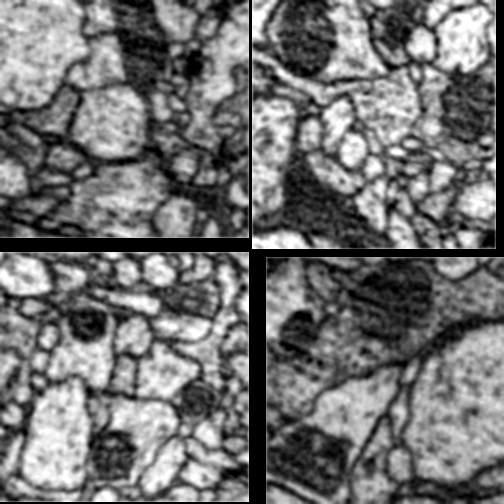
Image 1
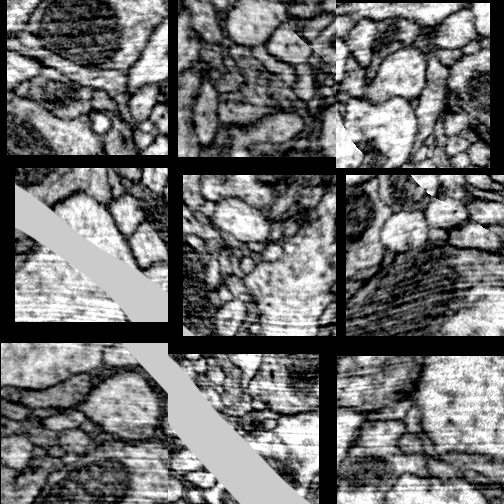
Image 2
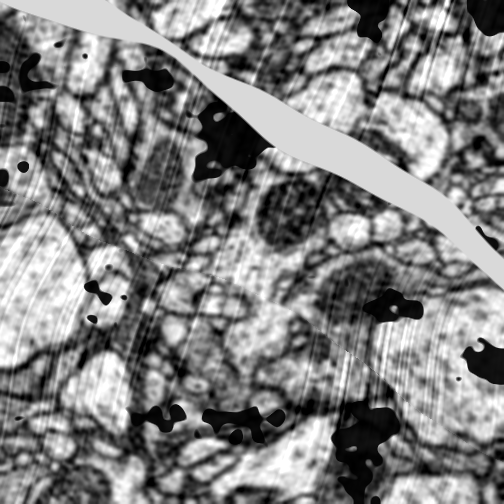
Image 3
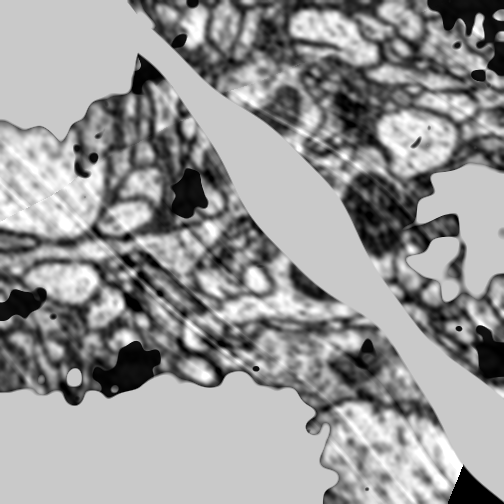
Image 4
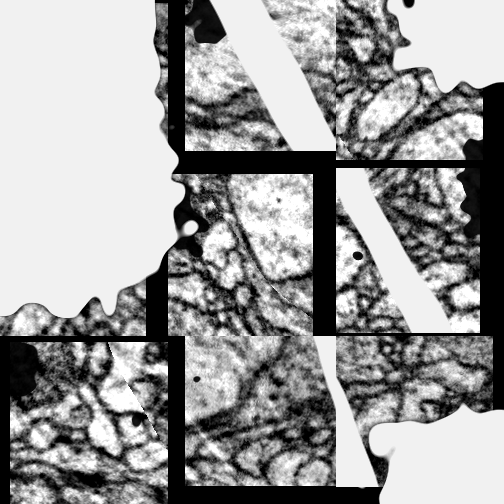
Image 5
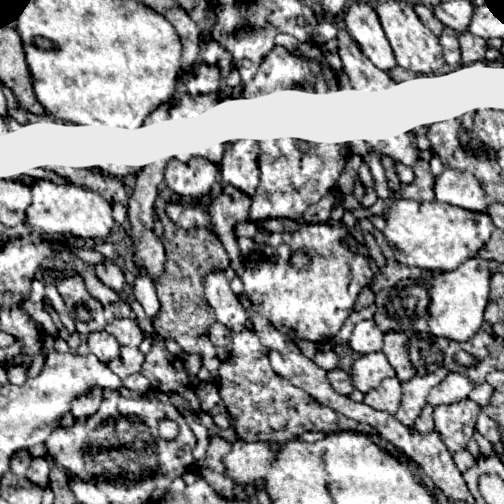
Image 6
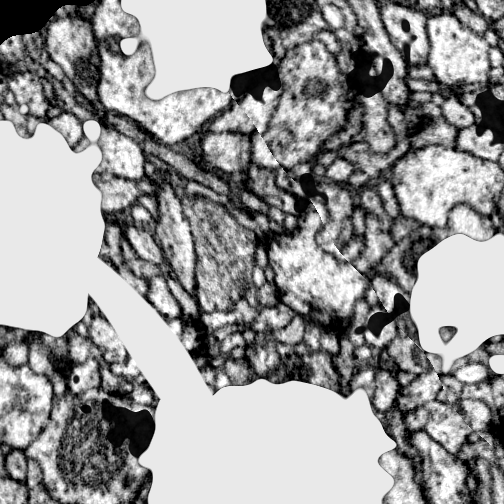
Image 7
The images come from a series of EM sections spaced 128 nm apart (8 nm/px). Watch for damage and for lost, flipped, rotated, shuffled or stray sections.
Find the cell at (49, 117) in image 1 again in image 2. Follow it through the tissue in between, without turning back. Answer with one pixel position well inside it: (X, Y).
(72, 392)

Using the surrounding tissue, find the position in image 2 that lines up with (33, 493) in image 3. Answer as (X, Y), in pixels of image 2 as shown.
(38, 482)

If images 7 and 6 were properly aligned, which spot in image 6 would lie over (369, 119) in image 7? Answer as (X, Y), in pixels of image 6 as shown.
(356, 163)

